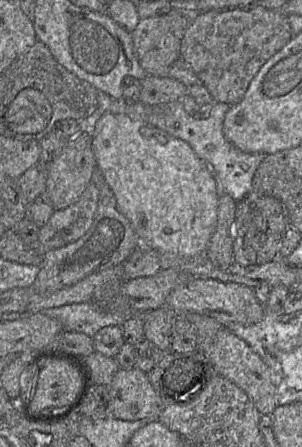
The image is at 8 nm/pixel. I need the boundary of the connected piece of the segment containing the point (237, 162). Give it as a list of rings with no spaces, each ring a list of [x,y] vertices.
[[[98,90],[98,108],[92,121],[104,113],[125,114],[133,119],[145,119],[153,126],[186,141],[196,155],[209,165],[216,178],[220,192],[230,195],[238,202],[253,191],[252,179],[254,173],[266,154],[241,151],[225,138],[223,121],[230,105],[222,102],[213,102],[210,116],[206,119],[197,119],[189,115],[183,108],[181,100],[157,106],[163,107],[161,110],[148,111],[141,102],[127,103],[123,99],[114,99]]]

